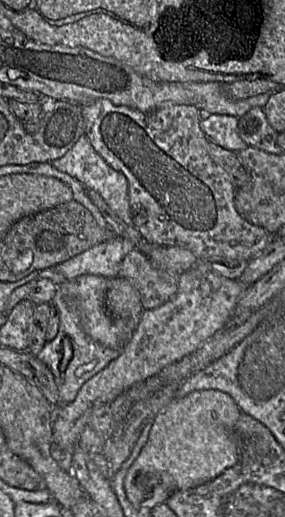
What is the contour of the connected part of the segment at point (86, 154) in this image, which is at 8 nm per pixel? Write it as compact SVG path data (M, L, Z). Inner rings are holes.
M87 136L79 138L65 155L54 160L51 164L60 172L66 173L78 180L86 190L97 192L121 221L124 223L132 223L127 178L123 173L113 169L95 151Z

